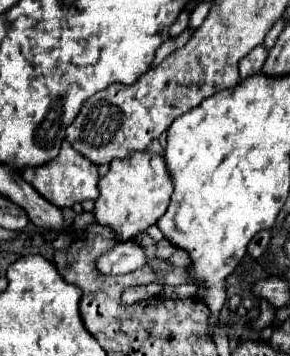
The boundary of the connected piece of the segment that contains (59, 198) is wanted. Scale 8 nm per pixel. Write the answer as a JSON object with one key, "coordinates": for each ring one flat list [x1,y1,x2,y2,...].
{"coordinates":[[64,141,62,143,62,149,60,149,60,155,42,165,42,167,36,167,36,169,24,169,22,171,22,177,44,197,48,199,52,205,64,209,64,207,72,207,74,203,82,203,86,199,98,199,98,181,100,181,100,175,98,175,98,167,94,163,90,163,84,155,80,155,78,151,74,151,74,147]]}

